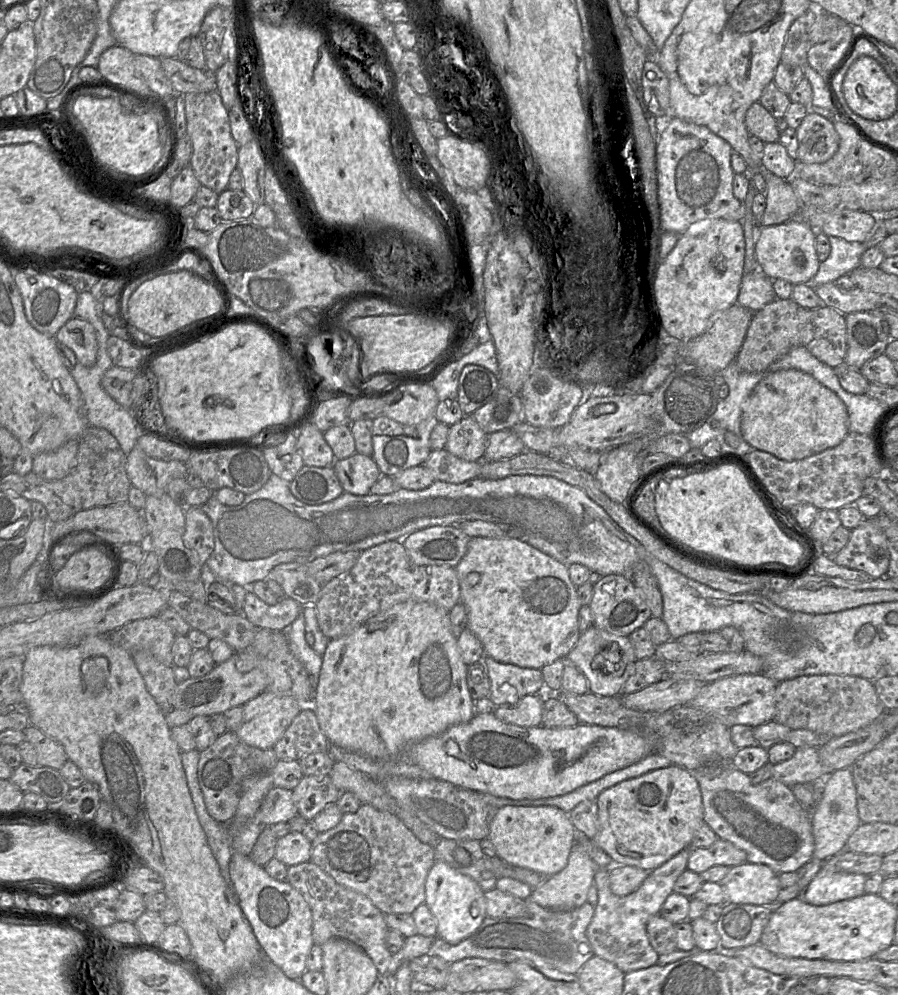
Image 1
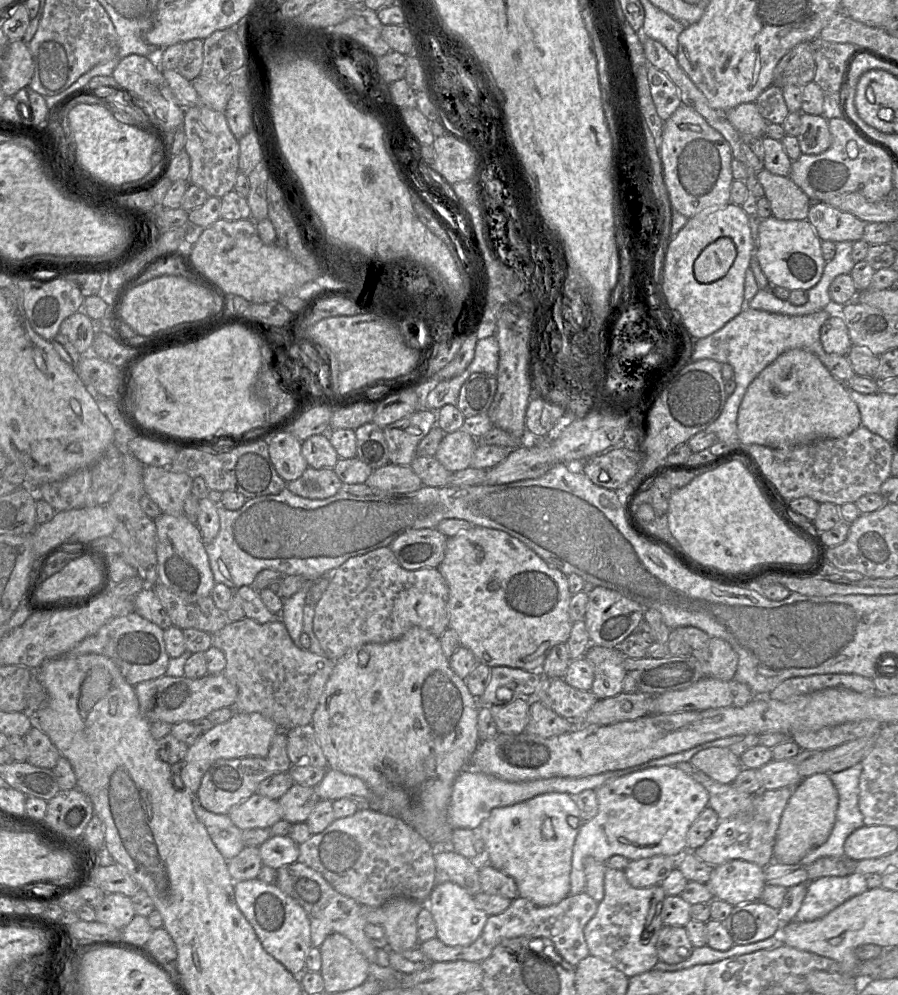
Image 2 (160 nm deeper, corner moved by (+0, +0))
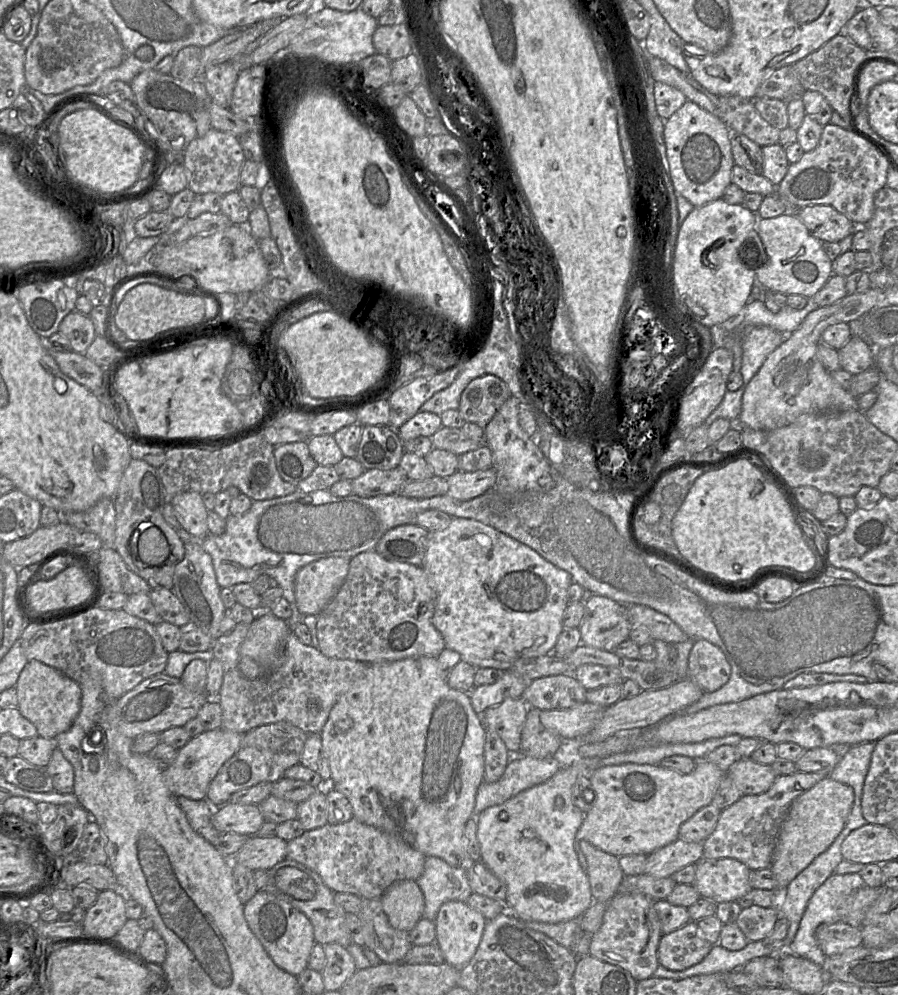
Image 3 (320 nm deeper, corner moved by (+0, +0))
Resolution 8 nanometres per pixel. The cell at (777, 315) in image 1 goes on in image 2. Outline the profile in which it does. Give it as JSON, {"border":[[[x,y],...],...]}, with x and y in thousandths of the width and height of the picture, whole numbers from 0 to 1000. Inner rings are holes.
{"border":[[[928,311],[913,331],[913,343],[921,356],[943,358],[949,345],[939,319]]]}

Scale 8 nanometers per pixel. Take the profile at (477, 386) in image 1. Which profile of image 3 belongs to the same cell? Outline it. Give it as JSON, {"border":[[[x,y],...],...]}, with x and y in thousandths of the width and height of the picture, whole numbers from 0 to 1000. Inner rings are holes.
{"border":[[[538,377],[527,381],[516,392],[510,412],[519,424],[539,431],[568,398],[565,387],[557,380]]]}

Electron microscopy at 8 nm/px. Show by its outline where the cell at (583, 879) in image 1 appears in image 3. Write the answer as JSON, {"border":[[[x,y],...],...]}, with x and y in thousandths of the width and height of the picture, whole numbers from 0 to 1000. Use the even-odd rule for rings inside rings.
{"border":[[[773,763],[775,770],[767,778],[758,778],[734,768],[695,767],[667,771],[656,777],[656,783],[663,795],[658,813],[640,840],[639,853],[647,871],[653,875],[654,865],[647,855],[646,845],[651,844],[670,855],[687,861],[696,859],[723,859],[728,855],[749,847],[756,842],[757,830],[781,812],[791,809],[802,784],[808,778],[788,763]]]}

